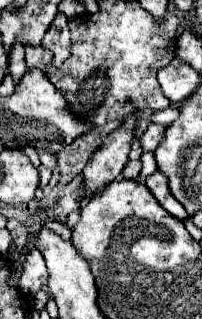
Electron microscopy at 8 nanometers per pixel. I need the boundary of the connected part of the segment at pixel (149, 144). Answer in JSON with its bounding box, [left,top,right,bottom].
[139,123,165,151]

